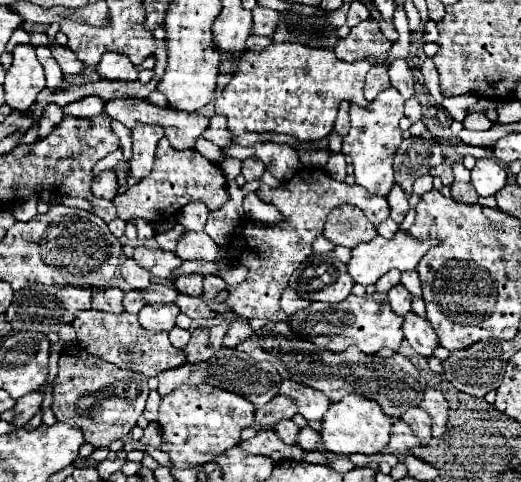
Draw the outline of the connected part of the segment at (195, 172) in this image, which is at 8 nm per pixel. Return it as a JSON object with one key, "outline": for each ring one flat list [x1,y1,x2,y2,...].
{"outline":[[166,138,158,142,156,160,152,172,142,178,136,186,130,186,128,190,120,192,114,198,114,206,118,210,118,218,130,220,130,218,142,218,150,224,158,224,158,220,172,220,180,208,184,208,188,202,204,202,208,210,218,210,226,200,227,179,221,168,206,160,196,150,174,150]]}

